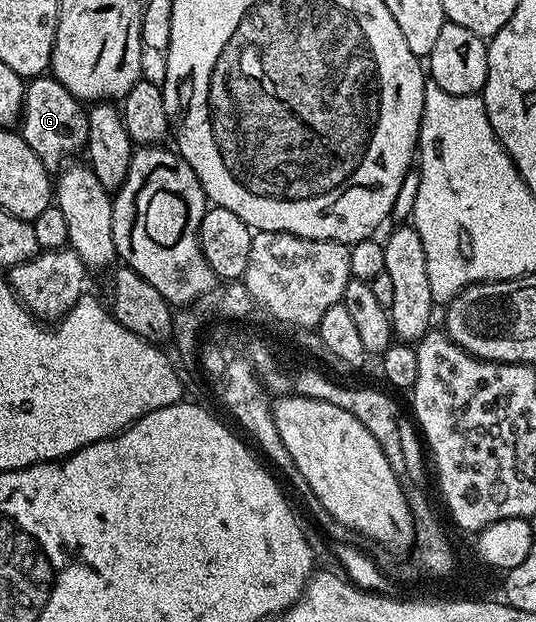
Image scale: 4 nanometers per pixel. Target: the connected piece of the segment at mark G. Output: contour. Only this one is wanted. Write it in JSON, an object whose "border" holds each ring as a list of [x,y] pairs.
{"border":[[[38,77],[26,82],[25,104],[21,107],[19,133],[23,141],[27,141],[31,153],[35,153],[39,161],[43,161],[43,165],[50,173],[60,172],[63,165],[84,152],[88,124],[89,112],[83,106],[82,100],[75,98],[59,80]]]}

